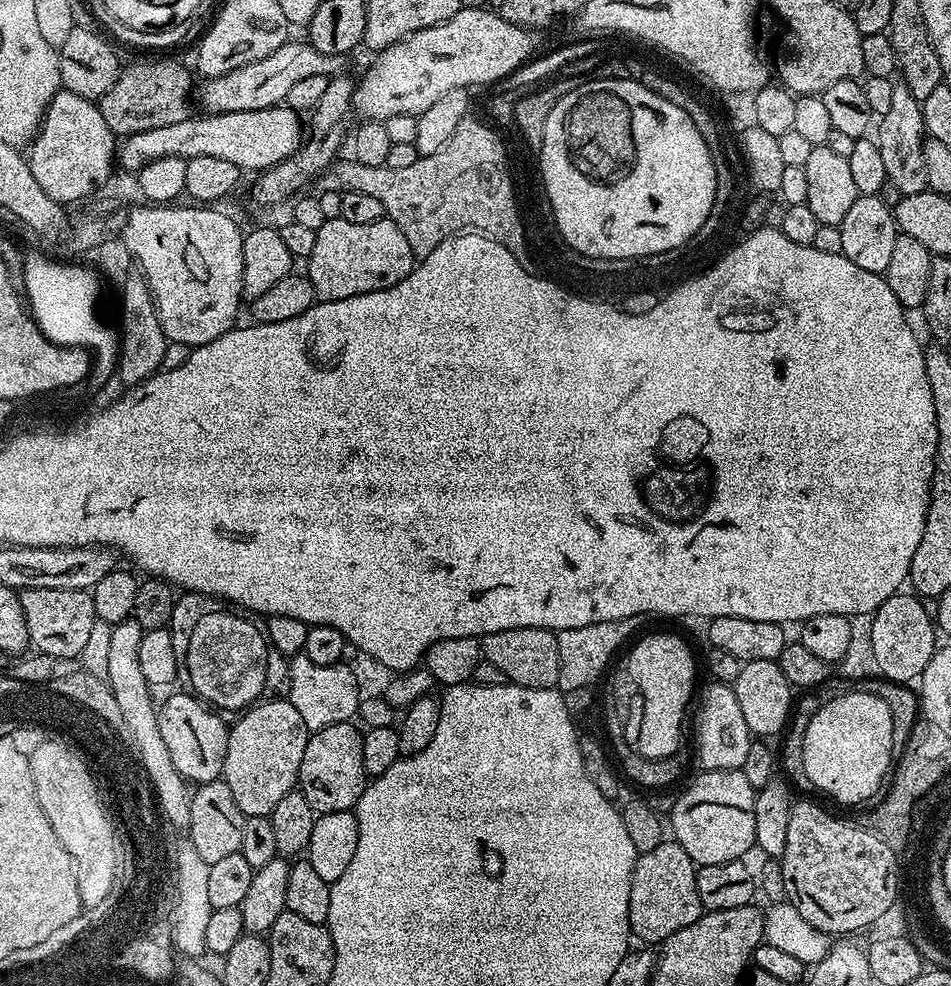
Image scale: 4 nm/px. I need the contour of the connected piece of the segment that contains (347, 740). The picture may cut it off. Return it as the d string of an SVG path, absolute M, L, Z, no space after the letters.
M338 722L334 726L326 726L322 730L311 733L306 742L306 750L302 750L302 766L298 777L298 791L310 802L313 813L325 816L335 812L351 812L362 798L366 787L366 777L362 766L362 738L364 732L355 728L355 723Z

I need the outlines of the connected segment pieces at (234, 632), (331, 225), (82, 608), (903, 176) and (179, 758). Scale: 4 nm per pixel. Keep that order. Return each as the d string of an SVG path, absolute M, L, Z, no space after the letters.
M227 610L210 612L194 626L190 644L184 653L184 672L192 686L191 691L205 703L224 710L244 710L253 705L268 676L267 637L259 625Z
M387 218L378 222L346 222L345 220L325 220L324 225L316 232L314 250L306 258L306 275L314 286L317 301L341 300L354 298L358 294L370 294L374 290L393 288L406 274L410 274L414 267L414 257L410 250L410 242L406 242L406 234L398 230L398 226Z
M30 589L20 592L22 614L26 614L28 643L37 653L61 658L79 658L82 646L96 625L91 591L82 589Z
M903 82L894 84L890 110L879 117L874 128L874 139L886 165L886 178L889 184L898 186L898 190L902 190L904 196L929 191L926 158L923 157L926 133L922 122L920 101L912 96Z
M187 695L172 696L159 705L158 727L162 730L166 750L170 750L170 758L174 758L174 766L178 766L178 774L199 786L223 777L230 728L215 716L217 713L211 707L205 706L195 695Z

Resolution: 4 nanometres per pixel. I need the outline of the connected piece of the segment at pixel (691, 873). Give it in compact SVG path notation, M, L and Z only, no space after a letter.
M675 842L659 844L654 846L654 850L637 855L634 874L630 882L630 926L635 939L659 946L666 938L670 938L670 934L698 922L698 918L704 915L705 910L698 898L697 867L698 865L690 858L690 854L686 854L686 850L682 850L682 846Z

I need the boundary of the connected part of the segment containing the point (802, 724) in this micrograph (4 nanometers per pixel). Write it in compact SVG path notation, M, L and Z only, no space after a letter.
M829 678L823 684L818 684L815 688L805 691L801 695L804 697L801 700L799 697L795 701L790 723L782 736L784 745L778 748L778 760L782 765L782 772L785 772L783 775L790 781L793 789L799 790L799 788L805 788L808 790L812 788L810 778L806 778L806 766L802 766L802 742L806 742L806 726L810 726L810 718L814 718L814 714L818 714L818 710L822 710L822 706L826 706L826 702L834 702L834 698L838 698L839 696L845 696L851 692L869 692L878 698L882 698L882 702L886 702L886 706L890 706L890 718L894 722L894 734L892 738L895 747L902 750L906 746L906 742L910 738L914 726L922 716L917 693L909 685L895 684L893 680L885 680L883 678L875 679L856 681Z

